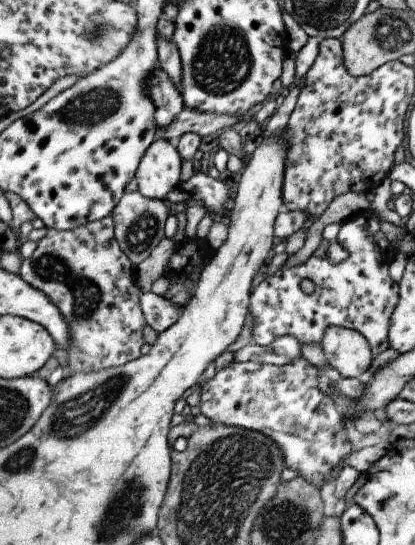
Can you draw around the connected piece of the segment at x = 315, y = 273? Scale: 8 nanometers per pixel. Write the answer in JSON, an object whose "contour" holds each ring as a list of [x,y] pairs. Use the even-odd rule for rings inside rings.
{"contour":[[[371,211],[357,213],[345,221],[340,221],[336,242],[347,252],[347,259],[337,265],[331,265],[325,258],[325,249],[329,243],[322,239],[318,246],[310,253],[303,263],[295,266],[278,268],[273,274],[262,279],[250,292],[248,312],[253,315],[252,341],[260,346],[271,343],[276,337],[291,334],[299,344],[316,343],[320,345],[323,330],[328,325],[349,328],[360,333],[367,342],[373,354],[380,354],[389,348],[387,334],[391,313],[395,309],[398,300],[397,282],[389,277],[387,273],[389,264],[395,255],[394,247],[385,239],[379,227],[380,218]],[[307,279],[314,285],[311,293],[301,291],[301,281]]]}

